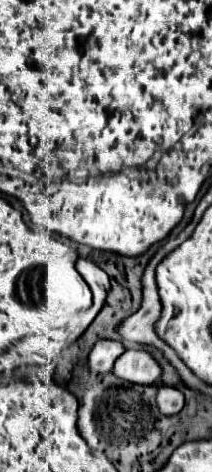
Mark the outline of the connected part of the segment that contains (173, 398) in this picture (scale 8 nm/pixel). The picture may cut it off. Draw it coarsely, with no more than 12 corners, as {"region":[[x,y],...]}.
{"region":[[161,385],[157,393],[159,411],[175,415],[185,397],[179,389]]}

